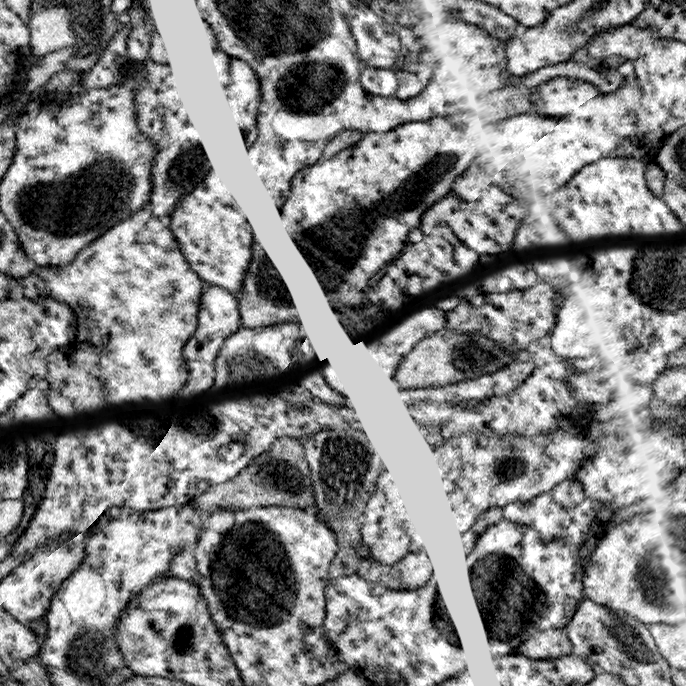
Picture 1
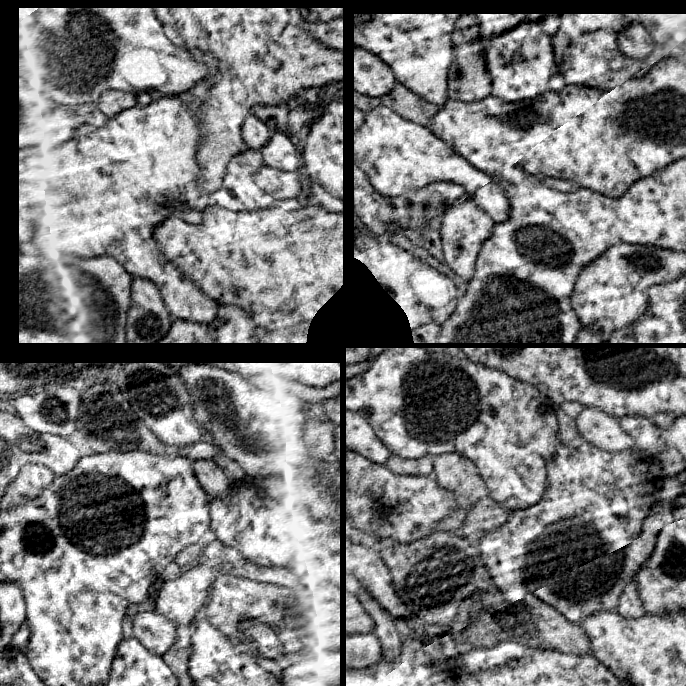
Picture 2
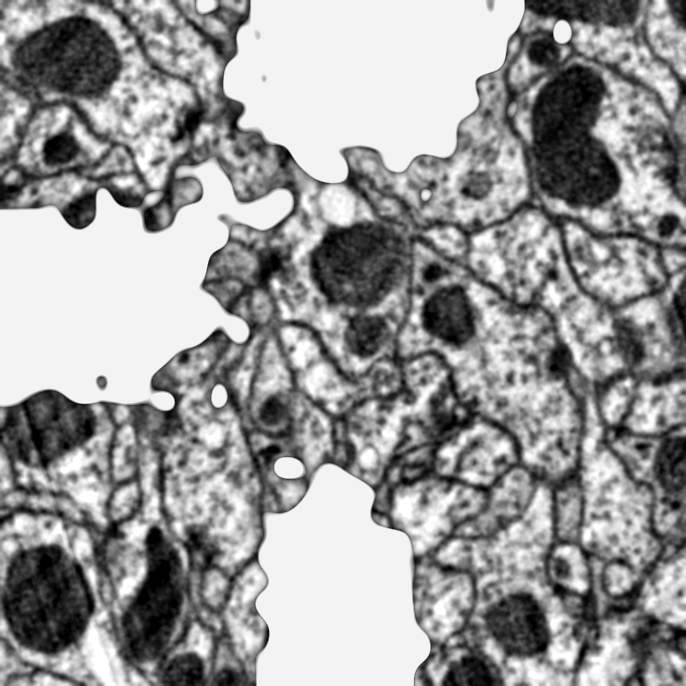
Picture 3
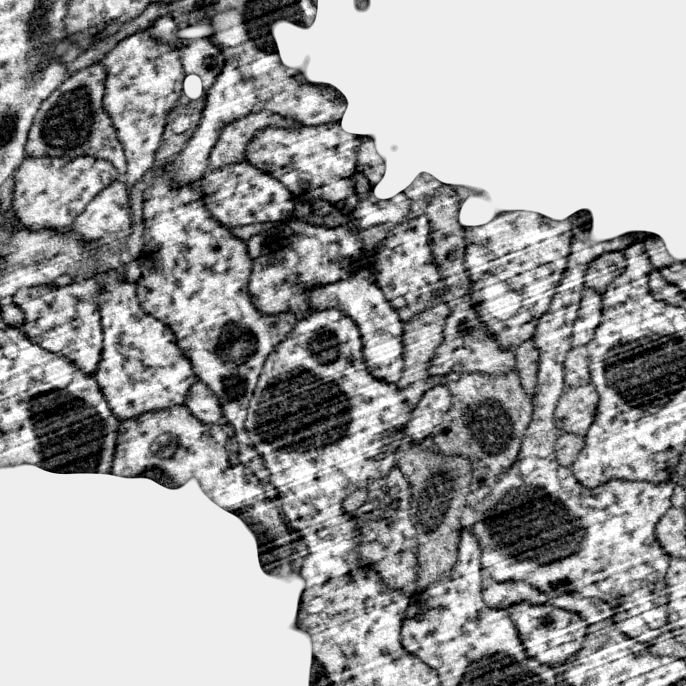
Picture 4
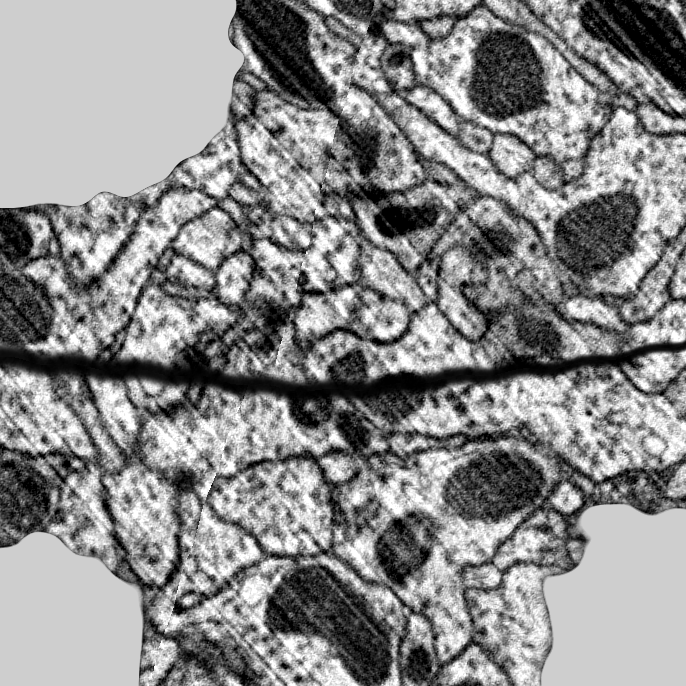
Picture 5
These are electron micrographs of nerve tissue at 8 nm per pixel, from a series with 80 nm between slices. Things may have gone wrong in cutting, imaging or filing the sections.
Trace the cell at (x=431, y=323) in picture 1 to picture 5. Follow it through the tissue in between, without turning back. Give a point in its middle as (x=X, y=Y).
(x=354, y=306)

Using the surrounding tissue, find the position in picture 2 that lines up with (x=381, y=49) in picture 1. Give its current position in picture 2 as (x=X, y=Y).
(x=462, y=220)

